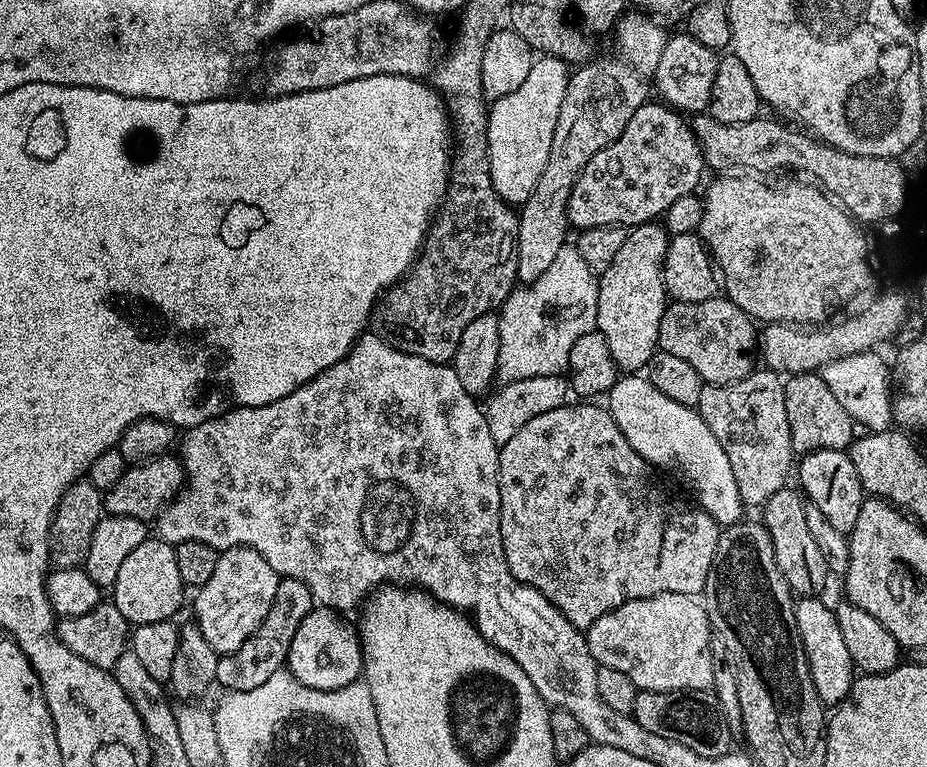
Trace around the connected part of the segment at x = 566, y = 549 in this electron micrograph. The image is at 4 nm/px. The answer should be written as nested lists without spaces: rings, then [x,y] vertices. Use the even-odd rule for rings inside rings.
[[[565,402],[560,408],[547,410],[531,418],[522,426],[522,430],[503,444],[500,448],[500,525],[502,526],[502,550],[510,566],[510,574],[531,588],[537,588],[558,611],[571,622],[575,628],[587,630],[591,624],[598,622],[602,614],[620,608],[631,600],[650,598],[667,592],[677,592],[687,596],[703,593],[710,566],[714,562],[714,550],[718,550],[718,538],[722,528],[715,518],[706,514],[703,508],[695,503],[683,504],[675,500],[658,481],[655,480],[652,465],[626,442],[626,434],[618,430],[618,422],[607,407],[599,408],[596,402]]]

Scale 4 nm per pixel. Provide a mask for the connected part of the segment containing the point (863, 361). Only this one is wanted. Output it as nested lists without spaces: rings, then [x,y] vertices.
[[[877,351],[859,352],[846,358],[835,359],[825,364],[820,373],[826,386],[830,387],[834,398],[837,399],[845,411],[850,414],[853,423],[864,426],[865,431],[886,432],[894,424],[892,415],[892,392],[890,389],[890,370],[881,353]]]

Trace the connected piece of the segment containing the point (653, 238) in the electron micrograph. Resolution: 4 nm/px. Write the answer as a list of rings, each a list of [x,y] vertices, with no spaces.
[[[649,222],[635,225],[628,232],[626,242],[622,242],[622,247],[618,250],[618,255],[614,257],[614,262],[606,266],[606,270],[599,273],[598,279],[598,318],[596,327],[606,338],[606,343],[610,345],[610,354],[614,358],[617,369],[626,371],[628,374],[636,372],[647,365],[649,358],[658,351],[658,326],[662,322],[662,314],[666,307],[666,293],[664,290],[664,259],[668,249],[667,228],[660,222]]]

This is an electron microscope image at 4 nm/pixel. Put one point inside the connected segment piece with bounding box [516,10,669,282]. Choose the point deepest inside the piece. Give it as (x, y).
(601, 96)

